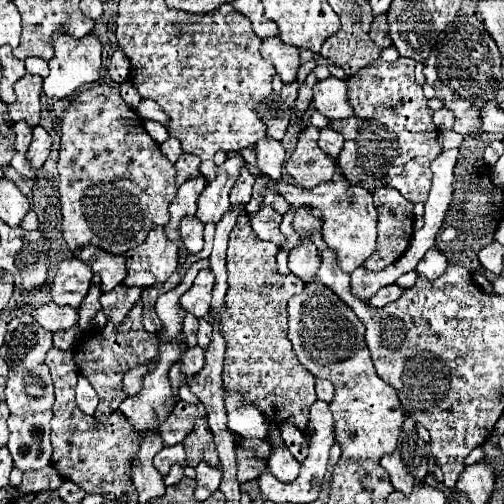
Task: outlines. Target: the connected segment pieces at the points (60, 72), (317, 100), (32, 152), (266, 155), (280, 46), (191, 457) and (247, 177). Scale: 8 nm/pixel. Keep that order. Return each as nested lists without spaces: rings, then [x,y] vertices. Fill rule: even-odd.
[[[57,34],[55,42],[55,58],[49,62],[49,76],[43,80],[43,92],[49,98],[69,98],[73,96],[81,86],[97,82],[99,80],[99,68],[101,68],[101,42],[95,34],[87,34],[85,38],[73,38],[65,34]]]
[[[329,76],[313,86],[313,104],[327,120],[345,120],[353,116],[347,102],[347,84],[341,78]]]
[[[35,126],[33,140],[31,140],[31,146],[27,150],[27,158],[31,160],[33,168],[39,168],[47,160],[49,152],[51,152],[51,136],[47,134],[47,130],[43,126]]]
[[[265,136],[255,146],[255,164],[257,168],[267,174],[273,180],[279,180],[283,174],[283,162],[285,162],[285,150],[281,142],[271,140],[271,136]]]
[[[277,36],[265,38],[261,44],[261,56],[263,56],[263,60],[267,60],[275,66],[283,84],[293,84],[297,80],[297,70],[301,66],[299,48],[291,48],[287,44],[283,44]]]
[[[199,420],[183,440],[183,446],[187,452],[189,466],[197,466],[199,462],[207,462],[209,466],[219,466],[217,448],[213,444],[213,436],[211,436],[211,430],[207,428],[207,422]]]
[[[243,164],[243,172],[239,174],[239,180],[231,188],[229,196],[231,206],[246,205],[249,202],[253,182],[255,182],[255,176],[251,176],[251,172],[247,172],[247,168]]]

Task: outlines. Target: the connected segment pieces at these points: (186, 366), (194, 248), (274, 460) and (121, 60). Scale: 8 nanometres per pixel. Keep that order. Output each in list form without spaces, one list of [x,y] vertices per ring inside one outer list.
[[[193,346],[185,352],[183,356],[183,366],[181,370],[187,374],[187,376],[195,376],[201,368],[203,368],[203,360],[205,360],[205,352],[201,346]]]
[[[187,216],[185,220],[181,220],[179,232],[181,232],[183,244],[191,254],[197,254],[203,250],[203,222],[199,218]]]
[[[279,448],[279,450],[271,450],[271,456],[267,460],[271,474],[281,480],[281,482],[291,482],[297,480],[299,476],[299,462],[293,458],[293,454],[287,448]]]
[[[115,50],[113,56],[111,56],[111,64],[109,64],[109,76],[115,80],[115,82],[125,82],[129,78],[129,72],[131,72],[131,66],[129,66],[129,58],[121,52],[121,50]]]

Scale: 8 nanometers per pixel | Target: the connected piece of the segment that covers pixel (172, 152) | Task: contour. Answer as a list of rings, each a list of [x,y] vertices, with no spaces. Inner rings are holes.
[[[171,136],[171,138],[167,138],[167,140],[161,144],[161,152],[163,152],[171,162],[177,162],[177,158],[183,154],[179,140],[175,140],[173,136]]]

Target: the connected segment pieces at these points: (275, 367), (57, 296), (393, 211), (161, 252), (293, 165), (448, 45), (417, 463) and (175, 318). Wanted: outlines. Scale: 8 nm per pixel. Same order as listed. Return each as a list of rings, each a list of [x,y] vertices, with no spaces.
[[[247,213],[240,214],[237,224],[231,230],[229,236],[229,248],[227,248],[227,272],[229,272],[229,290],[225,296],[227,310],[221,314],[221,332],[227,340],[227,354],[225,354],[225,366],[223,366],[223,384],[231,390],[241,390],[249,402],[253,402],[269,424],[277,426],[281,422],[293,422],[303,434],[307,434],[307,410],[315,402],[315,378],[311,372],[307,372],[291,346],[291,340],[287,338],[287,302],[303,292],[305,284],[295,274],[279,274],[277,272],[277,252],[279,248],[273,242],[259,240],[255,232],[249,226]]]
[[[79,258],[63,260],[59,264],[57,276],[55,276],[53,288],[51,288],[53,302],[61,304],[61,306],[77,308],[89,292],[91,278],[93,278],[93,272],[91,272],[91,268],[87,268],[87,264],[83,264],[83,260],[79,260]]]
[[[381,186],[373,192],[379,214],[377,248],[363,264],[367,270],[383,270],[393,264],[409,246],[413,236],[413,204],[395,188]]]
[[[153,228],[143,244],[125,252],[127,286],[153,286],[165,282],[177,268],[177,246],[167,240],[165,228]]]
[[[307,126],[299,134],[299,142],[295,152],[291,154],[289,162],[285,164],[285,170],[289,176],[293,176],[295,184],[301,188],[315,188],[323,182],[331,182],[333,174],[337,170],[337,160],[331,160],[319,146],[319,128]]]
[[[459,14],[451,24],[447,24],[445,34],[441,34],[439,42],[431,50],[431,56],[425,60],[423,74],[427,84],[435,90],[435,98],[439,98],[445,108],[455,114],[453,130],[463,136],[479,132],[479,112],[489,100],[497,98],[503,84],[501,54],[487,28],[483,28],[483,22],[475,16]]]
[[[405,418],[399,446],[393,454],[381,458],[381,466],[389,472],[391,484],[397,492],[409,496],[415,486],[425,482],[427,476],[427,448],[425,442],[415,434],[415,420]]]
[[[207,258],[193,262],[191,268],[187,270],[187,274],[183,276],[183,282],[181,282],[177,288],[173,288],[173,290],[169,290],[169,292],[165,292],[165,294],[161,294],[161,296],[157,298],[157,316],[159,316],[161,322],[163,322],[163,330],[161,330],[163,342],[171,340],[173,336],[177,336],[177,334],[181,332],[181,324],[183,324],[185,310],[181,308],[179,298],[181,298],[181,294],[185,294],[185,292],[191,288],[191,284],[193,284],[197,272],[199,272],[201,268],[207,268],[207,266],[209,266],[209,260],[207,260]]]

